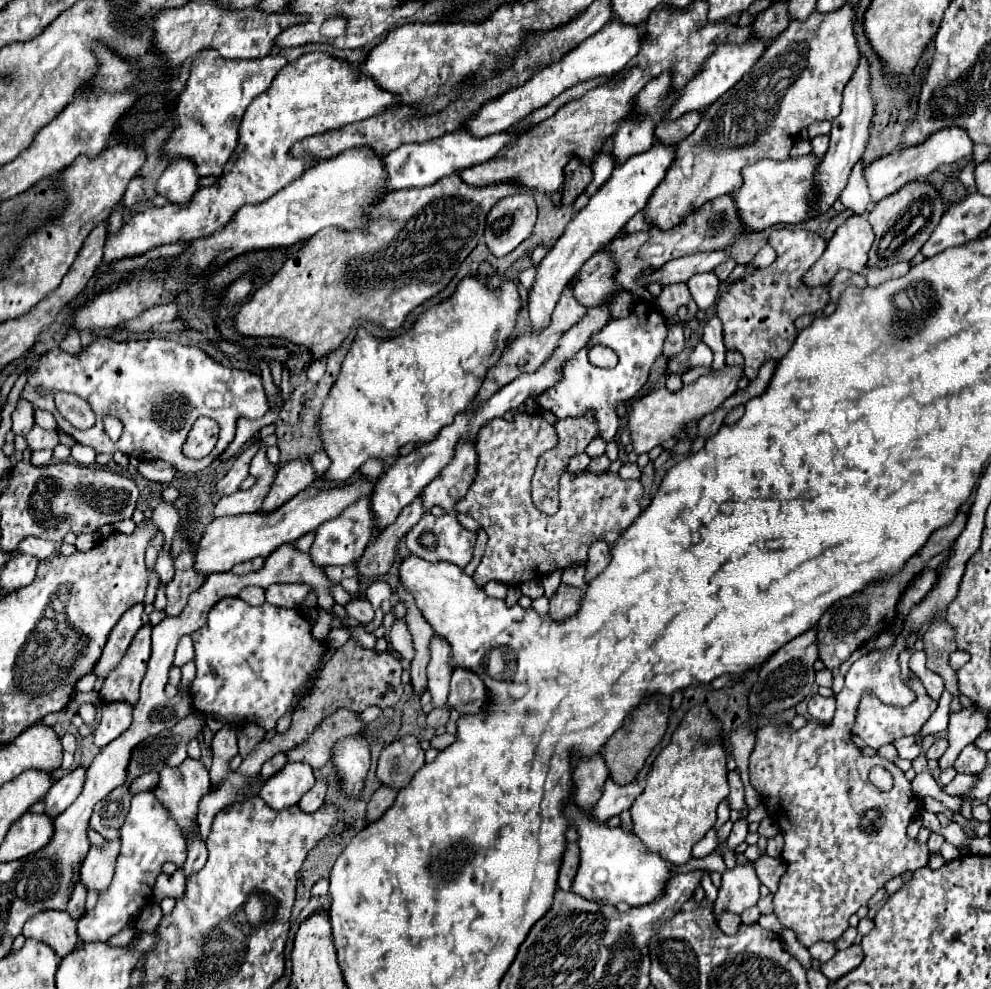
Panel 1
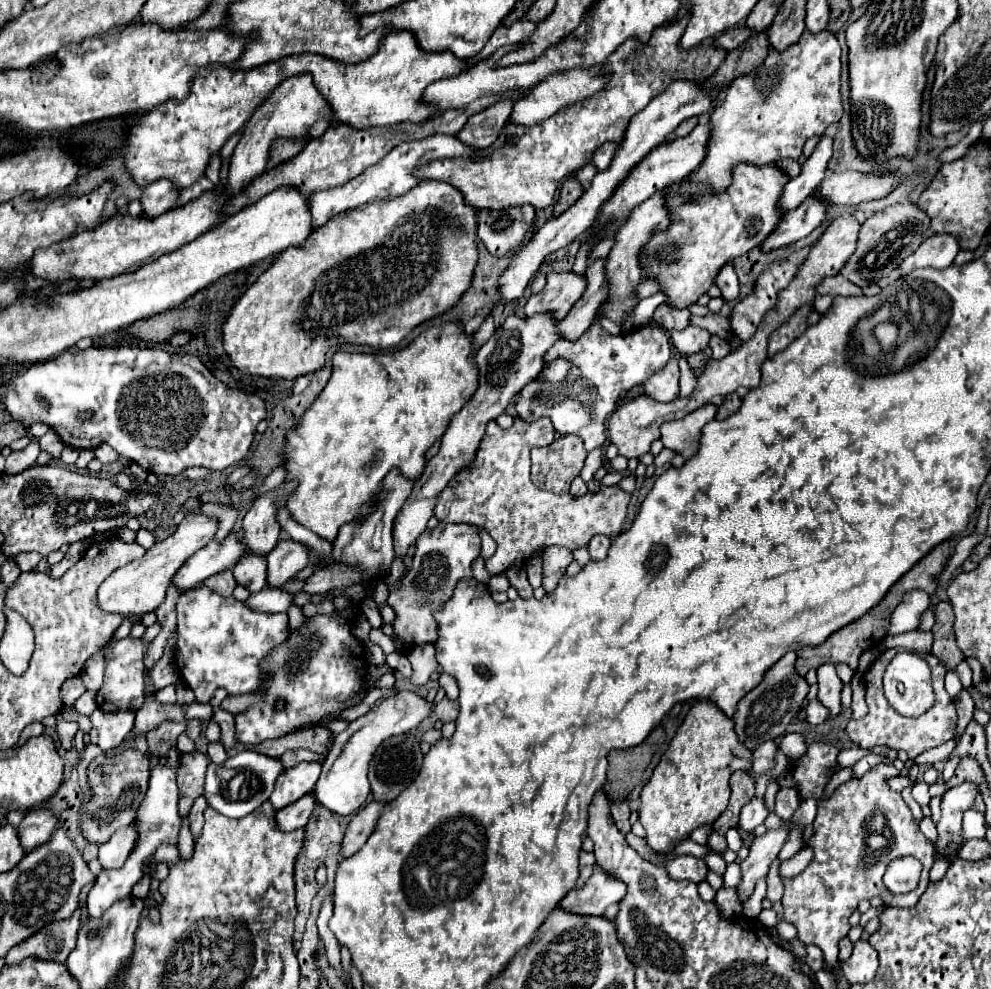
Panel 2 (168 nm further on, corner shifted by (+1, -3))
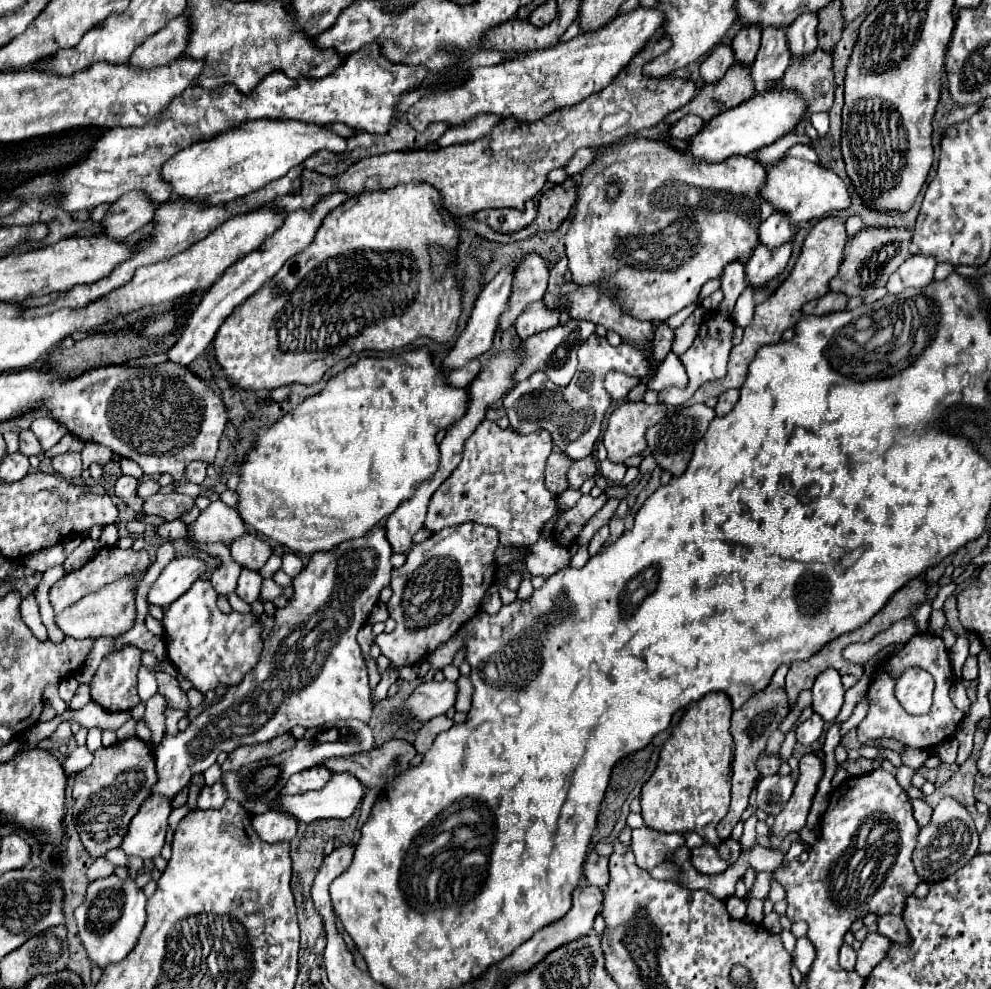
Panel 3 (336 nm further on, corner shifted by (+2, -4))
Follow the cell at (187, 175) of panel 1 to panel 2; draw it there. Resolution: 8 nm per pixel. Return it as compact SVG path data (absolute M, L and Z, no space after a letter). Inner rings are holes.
M159 179L151 185L147 185L143 195L141 195L143 213L149 217L157 217L157 215L173 209L177 199L179 199L179 193L181 191L169 179Z

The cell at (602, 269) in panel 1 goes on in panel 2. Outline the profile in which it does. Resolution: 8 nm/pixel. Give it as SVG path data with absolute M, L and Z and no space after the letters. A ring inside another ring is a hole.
M547 273L547 285L543 291L529 297L525 305L527 317L533 313L545 313L551 309L551 313L559 313L559 317L565 317L573 305L581 299L581 295L587 289L587 277L579 273Z

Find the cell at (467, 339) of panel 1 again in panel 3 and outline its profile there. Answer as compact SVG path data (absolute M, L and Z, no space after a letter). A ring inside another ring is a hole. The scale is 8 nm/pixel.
M426 348L406 352L404 356L398 354L398 356L390 356L390 358L360 358L356 364L348 366L344 372L330 378L320 394L306 398L296 408L286 412L272 426L258 430L254 448L244 456L244 460L240 464L240 484L236 488L236 496L238 496L236 510L238 510L240 518L246 524L250 524L258 534L262 534L264 538L274 540L282 546L288 546L290 550L294 550L298 554L300 552L302 554L328 552L334 546L338 546L338 544L342 544L350 538L366 536L382 518L390 516L404 500L410 498L410 494L414 494L414 486L418 482L424 482L426 478L430 478L430 474L434 474L434 470L438 468L438 458L440 458L438 444L436 444L436 434L442 428L460 420L462 414L466 414L466 400L468 400L466 390L446 386L446 376L442 374L440 368L436 368L432 364L430 352Z

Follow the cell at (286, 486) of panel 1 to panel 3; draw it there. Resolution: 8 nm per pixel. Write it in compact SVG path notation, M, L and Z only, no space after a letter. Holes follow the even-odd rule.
M246 534L230 546L230 554L232 554L232 560L238 562L240 566L244 566L248 570L260 570L266 564L266 560L270 558L272 548L266 540Z

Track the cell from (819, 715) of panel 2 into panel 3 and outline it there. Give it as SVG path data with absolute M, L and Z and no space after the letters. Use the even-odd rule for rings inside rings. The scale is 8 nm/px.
M812 714L808 720L804 720L798 728L796 728L796 740L802 746L810 746L812 742L816 742L822 734L824 728L824 720L818 714Z

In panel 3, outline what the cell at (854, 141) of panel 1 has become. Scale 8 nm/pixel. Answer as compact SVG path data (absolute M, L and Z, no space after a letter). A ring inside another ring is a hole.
M792 242L780 246L778 250L764 250L764 246L756 246L752 258L746 262L746 282L752 288L766 288L776 276L780 276L788 264L792 252Z

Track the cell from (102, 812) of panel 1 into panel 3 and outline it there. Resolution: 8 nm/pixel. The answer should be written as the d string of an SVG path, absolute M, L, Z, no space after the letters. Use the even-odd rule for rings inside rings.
M128 738L94 752L94 762L74 778L74 822L80 840L92 858L100 858L122 844L130 820L150 796L156 780L154 752L150 744L140 738Z

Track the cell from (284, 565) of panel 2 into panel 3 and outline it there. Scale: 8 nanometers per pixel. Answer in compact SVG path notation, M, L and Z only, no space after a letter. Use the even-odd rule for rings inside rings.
M272 556L272 558L266 562L266 566L260 570L260 576L262 576L262 578L272 578L272 576L280 570L280 566L282 566L280 556Z

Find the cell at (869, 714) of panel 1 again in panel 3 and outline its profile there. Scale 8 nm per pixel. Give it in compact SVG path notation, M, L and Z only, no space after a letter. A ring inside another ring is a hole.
M932 635L928 637L926 642L922 640L916 640L920 636L914 636L908 644L904 644L904 648L894 654L890 660L894 660L896 664L890 666L892 662L884 662L884 666L880 666L876 672L878 672L878 678L880 680L874 680L874 686L870 684L870 710L868 710L868 716L858 724L858 740L860 744L866 744L868 740L876 740L876 738L896 738L900 740L904 746L912 746L912 748L930 748L930 746L936 746L940 744L942 740L946 738L952 738L960 720L964 718L964 712L958 710L950 696L948 696L948 690L952 686L952 666L950 666L950 658L948 658L948 650L942 642L940 636ZM926 652L932 654L932 666L930 666L930 674L934 678L934 704L930 708L928 714L922 714L922 716L912 716L912 714L906 714L906 710L902 708L902 704L896 700L896 694L894 694L894 684L896 684L896 674L902 674L904 670L908 668L914 668L914 666L920 666L920 668L926 670Z

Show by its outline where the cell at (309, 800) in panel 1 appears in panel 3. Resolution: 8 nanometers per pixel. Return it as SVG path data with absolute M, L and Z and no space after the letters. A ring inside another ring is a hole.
M266 812L266 814L256 814L252 818L252 826L264 842L274 844L274 842L292 840L296 836L298 822L294 822L294 818L286 818L284 814L278 814L278 812Z

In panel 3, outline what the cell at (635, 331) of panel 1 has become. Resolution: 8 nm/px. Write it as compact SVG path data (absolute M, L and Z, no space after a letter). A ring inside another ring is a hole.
M596 334L582 342L582 346L578 348L578 360L578 370L566 388L554 386L544 372L534 372L528 380L514 384L514 388L508 390L508 394L502 398L506 416L510 420L510 428L516 434L548 430L552 442L560 448L560 452L564 452L572 460L580 460L592 454L594 444L600 436L600 424L606 408L610 406L610 396L604 390L606 374L610 370L620 370L624 374L646 380L652 372L646 348L628 342L622 342L620 346L610 346L606 338L598 338Z

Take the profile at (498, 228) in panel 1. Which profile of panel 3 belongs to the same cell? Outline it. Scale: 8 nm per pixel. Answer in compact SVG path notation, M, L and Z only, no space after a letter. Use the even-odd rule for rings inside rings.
M528 200L526 208L522 208L522 210L514 210L514 208L480 210L476 214L476 218L502 234L510 234L510 232L518 232L518 230L530 226L534 220L534 214L536 214L536 206L534 206L534 202Z

